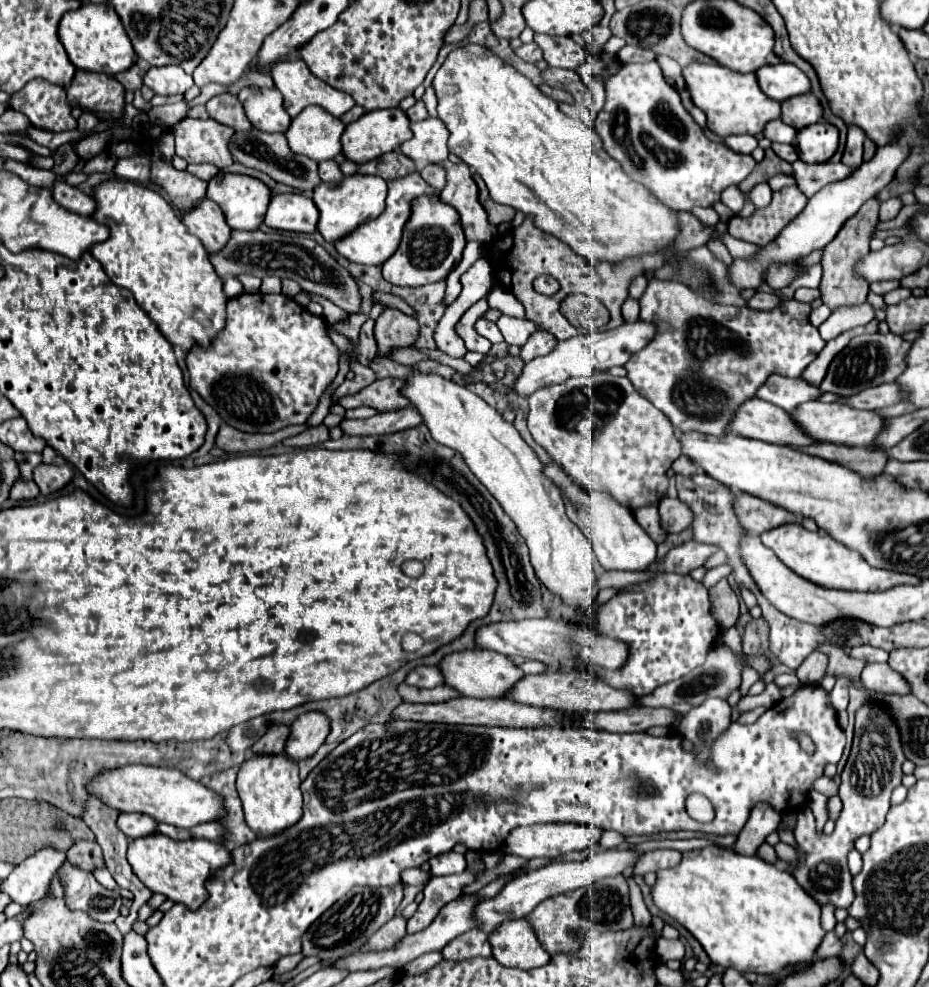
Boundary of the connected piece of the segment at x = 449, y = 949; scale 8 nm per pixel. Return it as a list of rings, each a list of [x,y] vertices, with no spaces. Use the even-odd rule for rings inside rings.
[[[472,929],[470,933],[458,935],[454,941],[450,941],[442,949],[442,955],[446,961],[466,961],[472,957],[492,957],[492,949],[486,935],[478,929]]]

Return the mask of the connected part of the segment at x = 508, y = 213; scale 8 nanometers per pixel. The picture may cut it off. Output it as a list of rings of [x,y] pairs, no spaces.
[[[474,175],[474,181],[480,189],[480,203],[484,205],[484,209],[488,211],[488,217],[490,217],[490,223],[492,225],[502,225],[506,221],[510,221],[514,217],[514,209],[510,209],[508,205],[498,205],[494,201],[490,201],[490,195],[488,195],[488,189],[486,189],[486,183],[482,181],[482,177]]]

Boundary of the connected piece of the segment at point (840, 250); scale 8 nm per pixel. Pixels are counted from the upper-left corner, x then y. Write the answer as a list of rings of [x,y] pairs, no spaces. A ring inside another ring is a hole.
[[[876,199],[866,201],[860,211],[850,217],[846,221],[846,225],[842,225],[842,229],[838,231],[838,235],[834,237],[834,241],[830,241],[830,245],[826,245],[826,249],[822,249],[822,281],[820,281],[820,299],[824,305],[828,305],[830,309],[840,309],[840,307],[854,307],[854,305],[862,305],[866,301],[868,295],[868,285],[866,281],[854,277],[854,265],[870,251],[868,243],[872,239],[872,233],[876,229],[878,223],[878,207],[880,203]]]

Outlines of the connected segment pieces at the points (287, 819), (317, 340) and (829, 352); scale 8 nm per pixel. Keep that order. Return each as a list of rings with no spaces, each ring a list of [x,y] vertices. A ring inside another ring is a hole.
[[[286,753],[278,757],[248,757],[240,765],[236,789],[242,799],[246,823],[258,835],[276,835],[282,829],[294,825],[302,817],[302,791],[300,791],[298,763]]]
[[[242,293],[226,303],[226,327],[206,345],[194,345],[186,355],[190,387],[222,417],[230,427],[244,433],[274,433],[288,425],[302,425],[314,413],[324,391],[338,373],[340,349],[328,335],[326,321],[308,313],[292,297]],[[268,375],[282,383],[282,389],[270,389],[264,381]]]
[[[864,325],[864,327],[854,327],[854,329],[844,331],[844,333],[838,335],[836,339],[828,341],[826,347],[818,353],[816,361],[810,363],[808,369],[800,375],[800,379],[810,381],[814,387],[818,387],[818,385],[822,383],[822,379],[824,379],[824,375],[826,375],[826,369],[828,369],[830,361],[834,359],[834,355],[838,355],[838,351],[842,351],[842,349],[850,343],[852,337],[856,337],[856,335],[864,335],[864,333],[872,333],[872,331],[874,331],[874,329],[868,329],[868,325]]]

